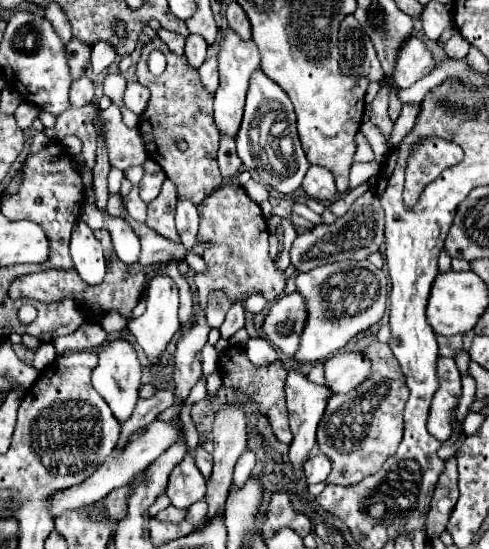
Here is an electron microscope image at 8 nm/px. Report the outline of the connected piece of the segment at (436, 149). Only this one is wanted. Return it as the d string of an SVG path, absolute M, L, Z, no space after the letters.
M424 137L410 151L406 165L406 185L404 185L404 203L412 207L418 201L420 191L438 177L448 165L460 161L462 147L446 141L442 137Z

